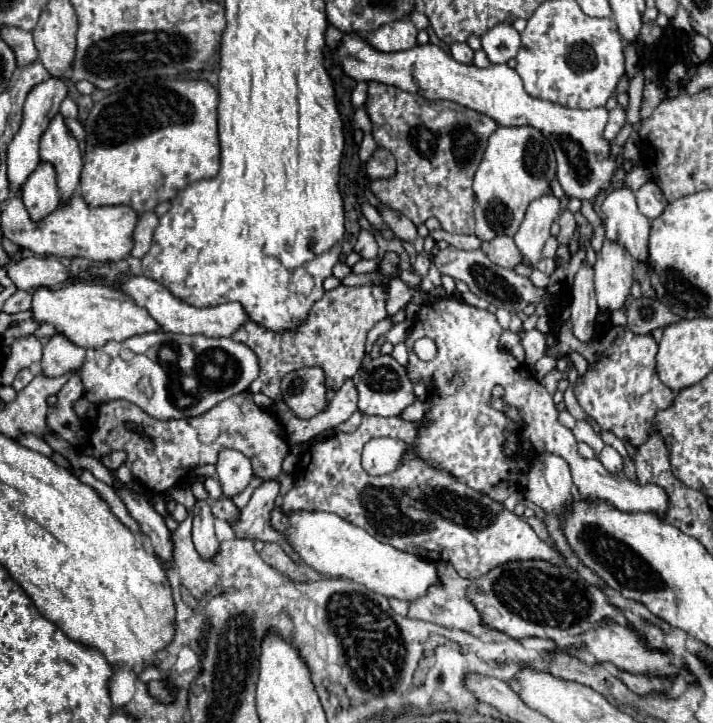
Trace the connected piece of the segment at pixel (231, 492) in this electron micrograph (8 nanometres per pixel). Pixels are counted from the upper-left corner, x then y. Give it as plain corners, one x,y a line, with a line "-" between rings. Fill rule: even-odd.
224,450
218,456
216,474
222,486
224,498
234,498
236,494
240,494
254,476
250,460
238,450

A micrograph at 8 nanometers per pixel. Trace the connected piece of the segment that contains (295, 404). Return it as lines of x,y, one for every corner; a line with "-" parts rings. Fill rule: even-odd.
300,368
282,378
282,398
298,418
314,418
326,406
324,372
320,368

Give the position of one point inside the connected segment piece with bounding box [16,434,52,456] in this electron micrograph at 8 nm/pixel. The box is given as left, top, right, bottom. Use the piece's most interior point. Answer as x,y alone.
30,441

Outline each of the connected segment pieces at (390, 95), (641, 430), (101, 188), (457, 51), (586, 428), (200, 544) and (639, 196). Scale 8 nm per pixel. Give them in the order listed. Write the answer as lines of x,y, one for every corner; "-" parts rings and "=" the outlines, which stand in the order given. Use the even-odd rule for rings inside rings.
368,82
366,110
374,124
372,136
376,144
390,150
398,164
394,176
370,182
370,190
380,204
404,214
416,226
436,216
446,232
474,234
472,176
482,160
490,132
498,124
456,102
430,102
382,82
=
572,322
554,326
550,332
556,342
546,346
546,356
556,360
578,352
586,358
588,370
574,384
574,396
584,412
606,432
616,434
620,440
628,440
634,448
640,448
656,426
656,412
666,410
674,404
676,392
662,384
656,372
656,352
658,344
652,334
634,334
628,326
596,328
592,340
582,342
574,336
=
144,78
98,100
86,118
82,198
90,206
126,204
138,214
172,200
190,182
214,178
220,168
216,126
218,92
208,80
=
468,44
450,46
450,54
452,54
454,60
458,60
462,64
472,64
472,60
474,60
474,50
=
578,420
572,432
574,432
574,436
576,436
576,440
578,440
578,442
586,442
586,444
596,452
596,454
600,454
600,452
602,452
604,442
600,440
600,436
596,436
596,434
594,434
592,426
590,426
586,420
=
198,500
194,506
194,526
192,526
192,540
198,554
204,560
212,560
216,552
220,552
220,542
214,536
214,516
206,500
=
650,180
650,182
646,182
646,184
642,184
636,192
634,192
634,196
636,196
636,202
638,202
638,210
644,214
644,216
648,216
650,220
652,218
656,218
658,214
662,214
662,210
664,210
664,206
666,206
666,198
664,198
664,194
662,194
662,190

